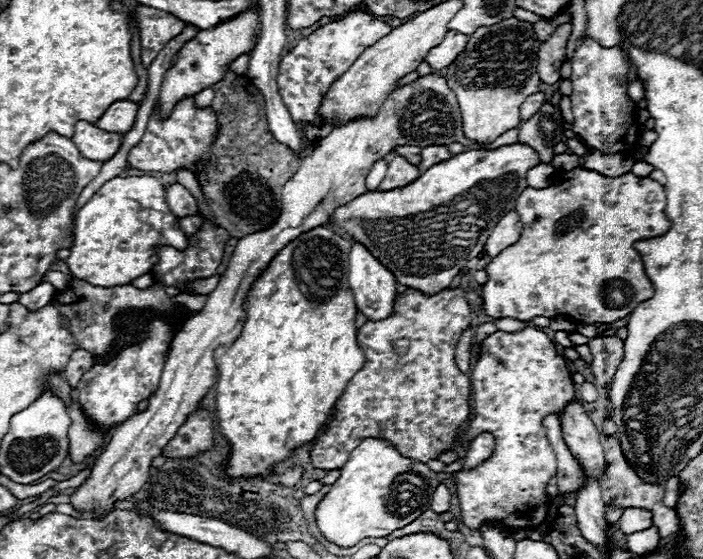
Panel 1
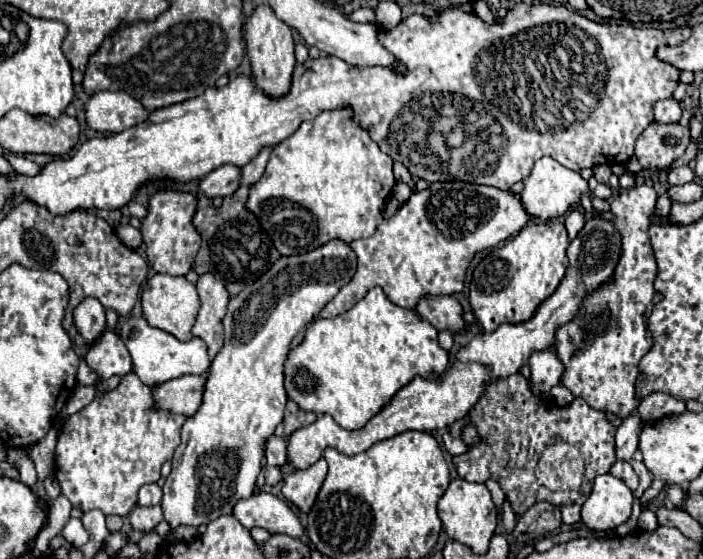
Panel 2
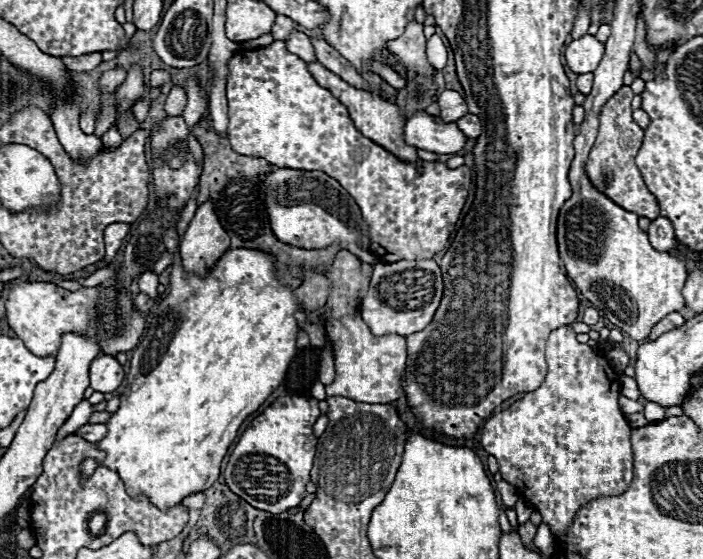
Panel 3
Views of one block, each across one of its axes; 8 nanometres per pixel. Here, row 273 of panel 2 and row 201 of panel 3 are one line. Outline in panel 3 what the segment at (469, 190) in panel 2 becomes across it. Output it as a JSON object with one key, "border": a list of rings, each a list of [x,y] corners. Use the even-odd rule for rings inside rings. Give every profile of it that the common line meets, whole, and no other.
{"border":[[[278,40],[266,48],[234,54],[234,58],[230,60],[230,78],[226,84],[226,92],[232,148],[246,156],[262,156],[278,168],[322,170],[324,174],[338,180],[340,186],[360,206],[362,216],[368,222],[368,234],[372,242],[382,244],[376,248],[382,248],[380,252],[384,252],[384,262],[428,260],[444,250],[456,226],[456,220],[460,218],[472,184],[472,170],[468,166],[450,170],[442,162],[420,160],[418,164],[408,164],[404,160],[396,160],[396,156],[392,156],[388,150],[380,148],[372,140],[368,142],[368,138],[364,138],[352,124],[346,106],[342,106],[326,88],[318,86],[308,72],[306,62],[290,54],[286,50],[286,44]]]}

